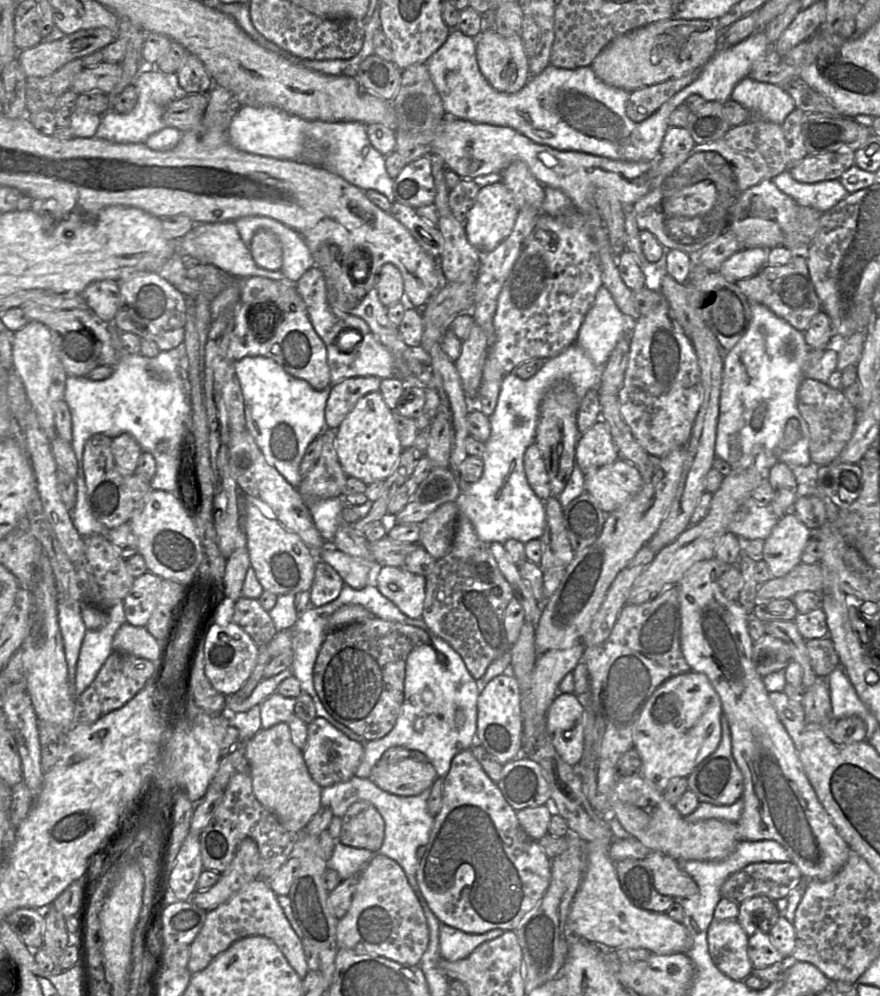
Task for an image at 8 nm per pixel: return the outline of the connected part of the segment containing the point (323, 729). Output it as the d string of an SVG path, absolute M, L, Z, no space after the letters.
M316 716L307 725L307 740L302 755L311 777L321 788L348 781L355 776L363 753L361 743L351 740L325 719Z

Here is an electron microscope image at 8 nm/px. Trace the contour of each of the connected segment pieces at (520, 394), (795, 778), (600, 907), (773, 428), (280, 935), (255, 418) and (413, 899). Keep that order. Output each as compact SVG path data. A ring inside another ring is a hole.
M575 342L556 357L547 359L545 365L529 379L522 379L515 372L504 377L497 406L489 417L491 433L485 442L485 450L482 454L483 474L477 482L471 483L466 491L461 492L456 501L459 511L469 518L482 544L489 545L493 542L504 544L509 539L526 544L530 540L541 538L545 527L545 504L529 485L524 470L525 452L535 442L540 403L544 395L556 385L570 387L581 401L589 390L599 388L601 376L602 369L596 366L581 346Z
M715 557L707 560L701 560L693 564L690 569L686 571L681 580L676 584L678 589L678 600L681 616L680 649L690 669L694 672L705 674L708 677L712 687L721 700L722 712L728 720L731 732L732 755L744 779L744 790L742 795L744 809L740 819L737 822L741 839L747 841L774 840L784 847L784 849L791 857L792 863L794 863L800 870L803 878L806 880L826 880L841 870L851 854L851 849L838 834L831 818L823 808L822 804L819 802L817 795L804 772L793 741L781 723L777 712L769 699L769 692L764 686L762 679L763 677L761 677L755 669L752 661L752 650L754 642L748 633L748 623L752 618L752 613L747 612L741 605L738 604L738 602L728 600L720 589L718 583L719 578L729 567L730 565L719 561Z
M587 842L587 869L579 888L570 904L567 917L568 935L573 934L585 938L598 945L610 948L644 948L652 954L686 953L692 947L692 938L682 922L677 922L666 913L657 913L636 907L630 902L621 888L616 865L610 857L610 842Z
M750 302L750 309L752 317L747 333L730 351L724 353L715 457L728 462L732 469L745 469L755 465L760 472L765 472L766 476L772 466L779 462L789 466L814 465L809 453L809 427L797 405L798 389L804 379L802 366L810 350L805 342L804 332L795 329L761 303ZM791 418L796 418L800 423L800 438L779 456L775 456L773 449L783 437L786 423Z
M255 879L244 885L225 903L207 911L202 929L190 944L187 966L190 973L196 974L204 970L217 955L229 948L235 941L258 935L273 940L291 967L303 979L309 970L302 941L287 920L277 901L277 896L266 880Z
M261 356L244 357L234 363L234 369L243 395L247 431L266 462L297 489L303 478L299 466L307 447L328 428L325 407L332 385L315 390L306 381L286 373L272 359Z
M373 855L359 875L347 913L338 920L336 941L338 948L383 956L401 964L419 965L429 942L429 929L419 900L396 861L387 856Z

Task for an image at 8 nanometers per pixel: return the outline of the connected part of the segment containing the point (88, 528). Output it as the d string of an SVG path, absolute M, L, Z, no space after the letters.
M78 466L78 484L79 490L76 496L76 506L73 511L74 527L82 537L103 535L108 538L108 530L104 525L99 523L89 511L86 501L86 484L83 466Z

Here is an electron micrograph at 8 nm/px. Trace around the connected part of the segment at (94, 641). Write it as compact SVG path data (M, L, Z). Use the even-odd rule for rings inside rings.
M123 602L108 610L109 620L99 630L87 630L80 648L73 684L74 696L91 686L106 659L113 652L112 641L118 629L126 623Z

